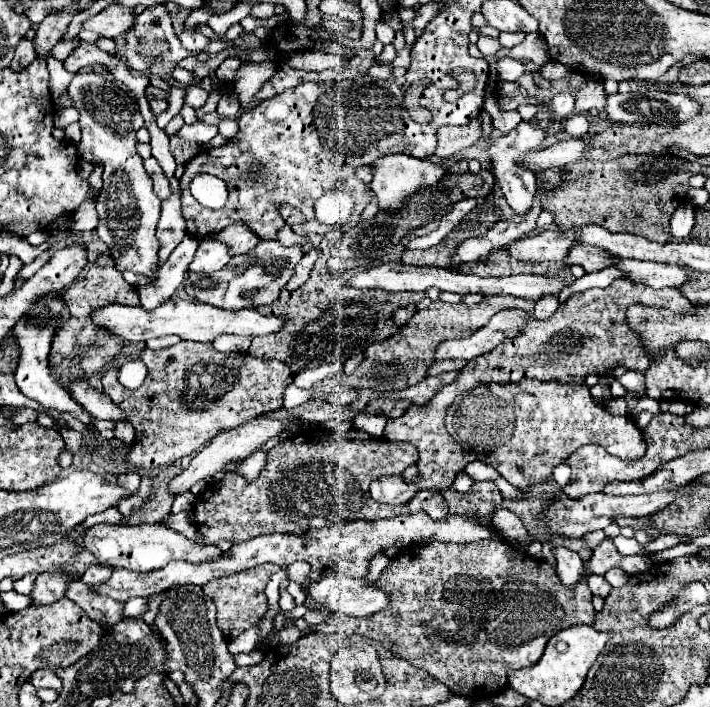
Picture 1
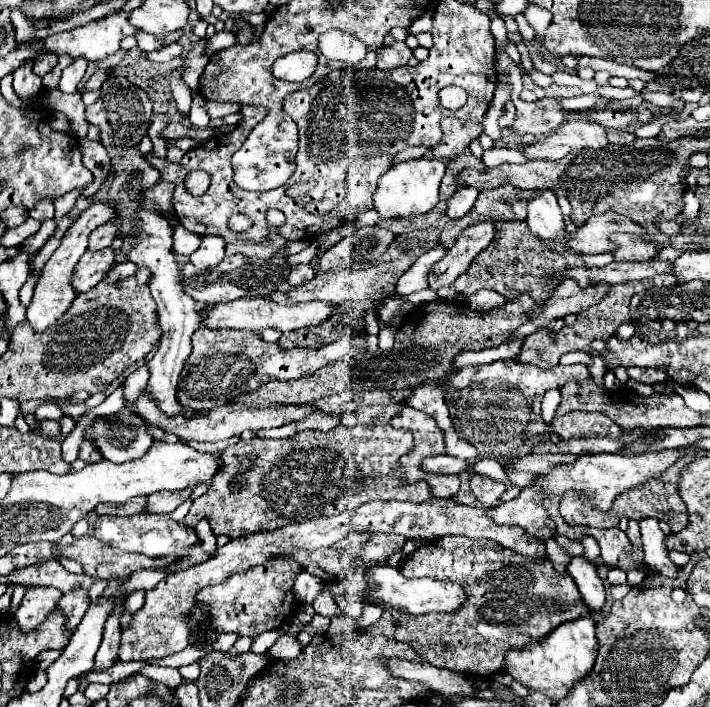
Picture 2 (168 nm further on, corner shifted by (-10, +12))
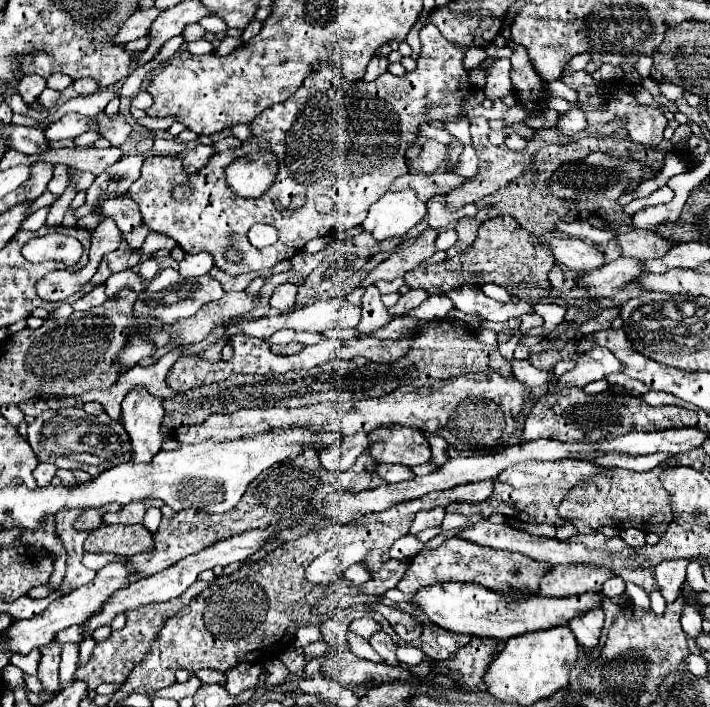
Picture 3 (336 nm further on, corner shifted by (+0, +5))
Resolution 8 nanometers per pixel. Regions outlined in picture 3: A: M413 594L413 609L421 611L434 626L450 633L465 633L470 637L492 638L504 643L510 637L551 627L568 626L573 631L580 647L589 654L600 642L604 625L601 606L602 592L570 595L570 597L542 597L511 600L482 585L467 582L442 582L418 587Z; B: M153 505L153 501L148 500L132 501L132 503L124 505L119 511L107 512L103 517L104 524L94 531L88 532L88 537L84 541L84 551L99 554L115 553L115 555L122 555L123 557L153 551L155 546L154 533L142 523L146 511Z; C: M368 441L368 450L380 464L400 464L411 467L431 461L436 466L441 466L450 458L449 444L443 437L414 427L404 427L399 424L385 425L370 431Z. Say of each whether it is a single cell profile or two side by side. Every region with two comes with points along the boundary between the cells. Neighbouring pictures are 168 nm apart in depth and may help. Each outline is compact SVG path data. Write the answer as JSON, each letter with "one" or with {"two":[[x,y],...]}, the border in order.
{"A":{"two":[[601,607],[593,607],[581,614],[575,615],[568,622],[568,625]]},"B":{"two":[[141,522],[134,522],[132,524],[104,524]]},"C":{"two":[[422,430],[421,432],[428,443],[431,453],[430,460]]}}

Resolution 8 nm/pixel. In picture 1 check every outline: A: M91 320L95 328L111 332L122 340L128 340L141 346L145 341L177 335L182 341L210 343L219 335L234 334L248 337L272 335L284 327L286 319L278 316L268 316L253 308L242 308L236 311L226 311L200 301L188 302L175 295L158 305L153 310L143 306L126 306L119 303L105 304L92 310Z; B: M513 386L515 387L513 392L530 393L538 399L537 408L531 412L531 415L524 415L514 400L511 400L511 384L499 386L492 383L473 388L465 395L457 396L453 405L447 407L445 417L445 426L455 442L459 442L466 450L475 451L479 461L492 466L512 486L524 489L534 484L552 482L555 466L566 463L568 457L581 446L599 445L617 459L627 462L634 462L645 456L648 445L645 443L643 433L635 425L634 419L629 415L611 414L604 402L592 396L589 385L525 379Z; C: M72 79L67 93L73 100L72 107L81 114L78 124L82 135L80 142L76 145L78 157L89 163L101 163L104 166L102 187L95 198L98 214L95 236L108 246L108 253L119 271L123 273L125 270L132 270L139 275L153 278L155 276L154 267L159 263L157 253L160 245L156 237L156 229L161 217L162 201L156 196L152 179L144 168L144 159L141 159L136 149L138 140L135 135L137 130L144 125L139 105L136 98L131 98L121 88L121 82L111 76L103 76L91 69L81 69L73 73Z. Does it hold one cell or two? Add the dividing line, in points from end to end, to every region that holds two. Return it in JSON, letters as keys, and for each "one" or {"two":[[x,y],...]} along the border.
{"A":"one","B":"one","C":"one"}

